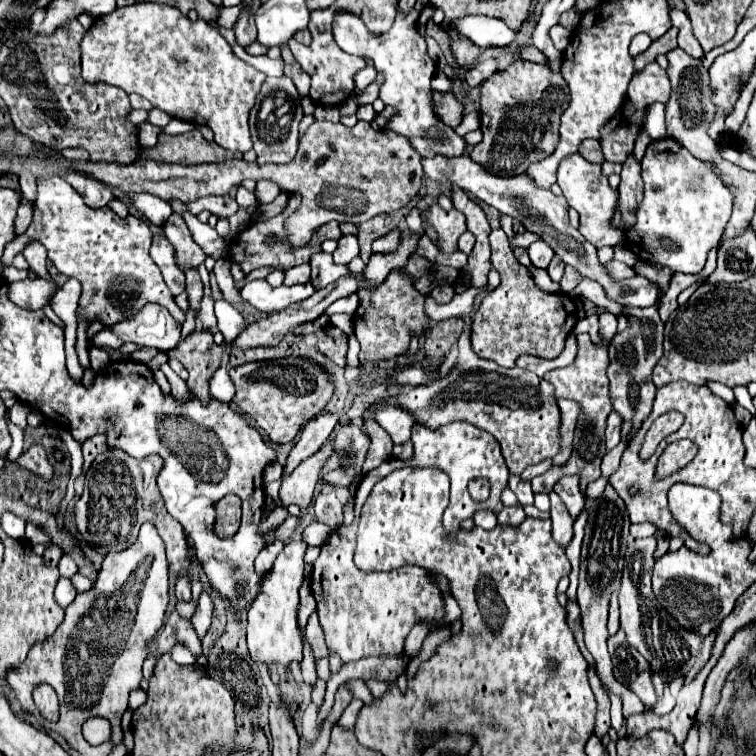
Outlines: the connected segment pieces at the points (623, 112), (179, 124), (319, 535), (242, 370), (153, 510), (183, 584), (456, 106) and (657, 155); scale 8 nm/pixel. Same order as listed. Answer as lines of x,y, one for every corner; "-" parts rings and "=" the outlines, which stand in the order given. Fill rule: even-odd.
651,62
645,66
643,72
637,72
629,84
629,90
627,90
627,98
623,100
623,106
619,108
619,112
601,128
601,136
599,136
599,142
601,142
601,150
603,150
603,158
607,162
619,162
623,164
627,160
627,156
631,154
633,150
633,144
635,144
635,138
637,134
641,132
643,128
643,116
647,112
647,108
653,104
653,102
661,102
666,104
671,95
671,83
669,81
667,72
657,64
657,62
=
172,118
170,123
164,128
162,128
161,133
169,135
178,135
189,132
194,129
195,125
193,123
=
313,522
309,528
305,528
303,532
303,540
307,542
307,544
317,544
317,546
321,546
321,544
325,544
329,539
329,534
331,534
331,530
325,526
325,524
319,524
319,522
=
305,358
291,362
295,364
289,366
287,360
249,362
229,370
229,376
237,388
233,402
243,414
251,414
257,428
261,428
275,444
291,442
299,434
301,426
325,408
333,394
333,384
329,376
317,364
=
107,448
103,454
99,454
89,470
85,472
85,490
75,506
75,522
79,534
85,538
85,542
95,548
99,554
117,552
129,548
143,522
153,522
159,530
159,536
163,538
167,546
167,560
171,572
183,574
189,572
189,548
187,548
187,536
181,528
181,524
167,512
163,498
159,496
157,488
157,474
163,468
163,460
159,456
147,456
147,458
133,458
123,450
-
131,492
135,492
135,502
131,502
=
185,574
177,580
175,594
179,600
191,600
191,578
189,578
189,574
=
433,92
433,106
435,106
435,116
443,120
449,128
457,128
461,118
463,118
463,104
451,94
451,92
=
657,140
647,146
644,158
641,162
644,179
647,183
644,186
643,202
637,208
637,224
627,232
627,246
639,256
643,262
657,262
661,266
671,268
673,272
683,274
699,274
705,266
707,252
719,242
723,236
723,228
729,222
733,196
727,186
721,184
721,180
711,172
711,168
699,160
695,160
677,140
-
661,240
669,240
675,248
667,250
661,246

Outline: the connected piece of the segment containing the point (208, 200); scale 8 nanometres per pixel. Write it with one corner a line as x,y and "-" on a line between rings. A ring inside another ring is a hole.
205,196
203,200
191,202
187,206
189,206
189,210
193,214
203,212
203,210
209,210
211,214
215,214
219,218
229,218
229,216
233,216
239,210
235,198
231,198
231,196

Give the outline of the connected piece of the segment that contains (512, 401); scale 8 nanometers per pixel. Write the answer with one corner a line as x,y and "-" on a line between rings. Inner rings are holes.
489,286
470,287
461,294
455,294
451,302
440,305
430,295
426,296
424,310
430,320
442,321
452,317
465,320
463,333
457,343
457,366
435,384
411,388
407,394
399,394
389,400
401,404
415,416
417,422
429,428
439,428
451,420
467,420
477,428
487,430
499,440
507,468
513,474
521,474
527,466
545,458
553,458
559,452
559,408
555,404
553,386
547,380
529,370
503,368
493,360
479,358
473,352
470,330
467,328
471,327
474,300
479,294
490,290

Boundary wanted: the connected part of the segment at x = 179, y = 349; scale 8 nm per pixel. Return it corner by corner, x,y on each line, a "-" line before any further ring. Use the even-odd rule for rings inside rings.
193,330
167,354
169,358
179,360
189,370
187,386
203,402
209,400
209,378
219,368
223,348
225,342
221,346
215,344
211,330

